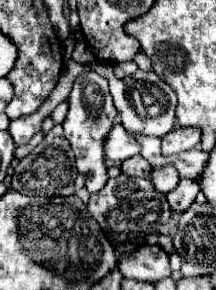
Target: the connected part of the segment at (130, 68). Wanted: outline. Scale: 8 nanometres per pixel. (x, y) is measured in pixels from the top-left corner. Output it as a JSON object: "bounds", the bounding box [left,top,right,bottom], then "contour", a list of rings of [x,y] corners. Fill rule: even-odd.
{"bounds":[113,62,139,78],"contour":[[[117,62],[117,64],[113,64],[113,72],[115,72],[117,78],[127,78],[127,76],[135,74],[137,68],[139,66],[135,62]]]}

